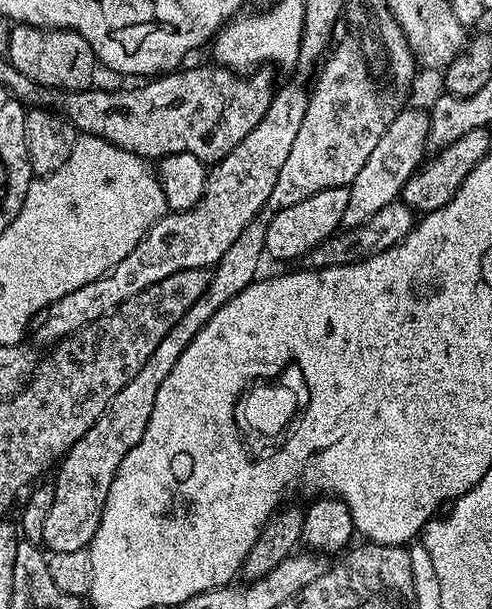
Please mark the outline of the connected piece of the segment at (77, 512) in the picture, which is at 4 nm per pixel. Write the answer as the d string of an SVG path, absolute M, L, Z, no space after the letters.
M386 18L380 24L380 44L384 47L385 58L392 63L392 84L396 87L393 92L380 93L379 88L372 81L371 74L368 73L368 64L364 61L364 56L360 53L358 45L338 44L335 45L335 48L337 47L336 53L334 53L334 48L331 55L323 61L322 67L319 69L319 72L321 71L320 77L318 77L319 72L315 77L315 80L317 79L316 85L315 80L311 85L306 106L306 118L302 118L302 126L294 138L290 155L287 156L281 172L278 173L278 182L274 182L274 190L270 190L270 198L266 198L264 211L259 212L254 218L250 218L250 226L246 226L246 230L242 230L242 234L238 234L238 239L226 249L226 254L222 254L222 258L211 269L210 286L206 286L206 291L198 297L198 302L194 302L194 306L190 306L190 310L186 310L186 314L182 314L182 318L178 318L178 322L174 322L174 326L170 326L169 332L162 337L162 342L158 342L154 354L150 354L146 366L142 366L142 370L138 370L138 374L134 374L134 378L130 378L130 382L126 382L126 386L122 386L122 390L118 390L118 394L114 394L114 398L94 422L94 426L90 426L90 430L86 430L86 434L82 434L82 438L78 438L78 442L74 442L74 446L64 455L63 460L59 461L58 467L55 469L55 472L57 471L56 477L54 477L56 485L54 506L50 506L50 514L46 518L46 526L42 530L43 547L49 553L85 550L91 545L94 534L98 530L98 522L102 518L102 510L106 506L106 494L110 494L110 482L114 482L114 474L118 470L118 466L122 466L122 458L126 458L126 454L130 454L130 450L134 450L134 446L138 446L142 434L146 434L146 426L150 422L150 414L154 410L154 398L158 398L158 386L162 386L162 382L166 382L166 374L170 374L170 370L174 370L174 362L178 362L178 358L182 358L182 350L186 350L186 346L190 346L194 334L198 334L198 330L202 330L202 326L206 326L206 322L210 322L210 318L214 318L214 314L218 310L222 310L222 306L226 306L226 302L230 302L230 298L242 294L242 290L246 290L246 286L256 283L258 279L256 271L260 268L260 259L265 259L266 256L264 251L266 230L270 226L272 216L278 214L278 210L286 210L286 206L294 206L294 202L302 202L302 198L310 198L310 194L318 194L318 190L347 188L352 184L358 170L362 170L362 166L366 166L366 158L370 158L374 146L378 146L378 138L382 138L382 134L386 134L388 123L400 111L402 107L400 99L404 96L404 92L400 88L411 86L412 79L416 76L416 70L418 71L418 63L415 53L408 45L407 38L403 36L403 31L399 28L398 22L393 18Z

